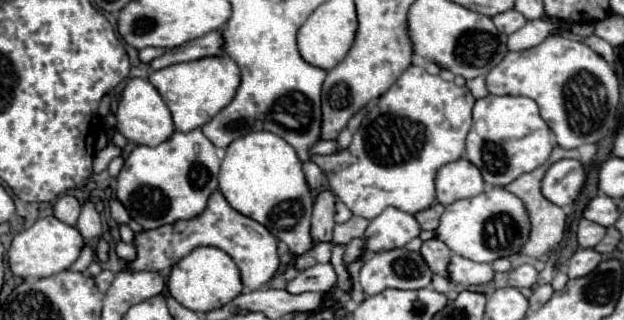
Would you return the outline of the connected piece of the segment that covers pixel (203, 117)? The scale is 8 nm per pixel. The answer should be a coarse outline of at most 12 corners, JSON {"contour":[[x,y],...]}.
{"contour":[[205,57],[151,71],[177,131],[209,123],[239,65]]}

